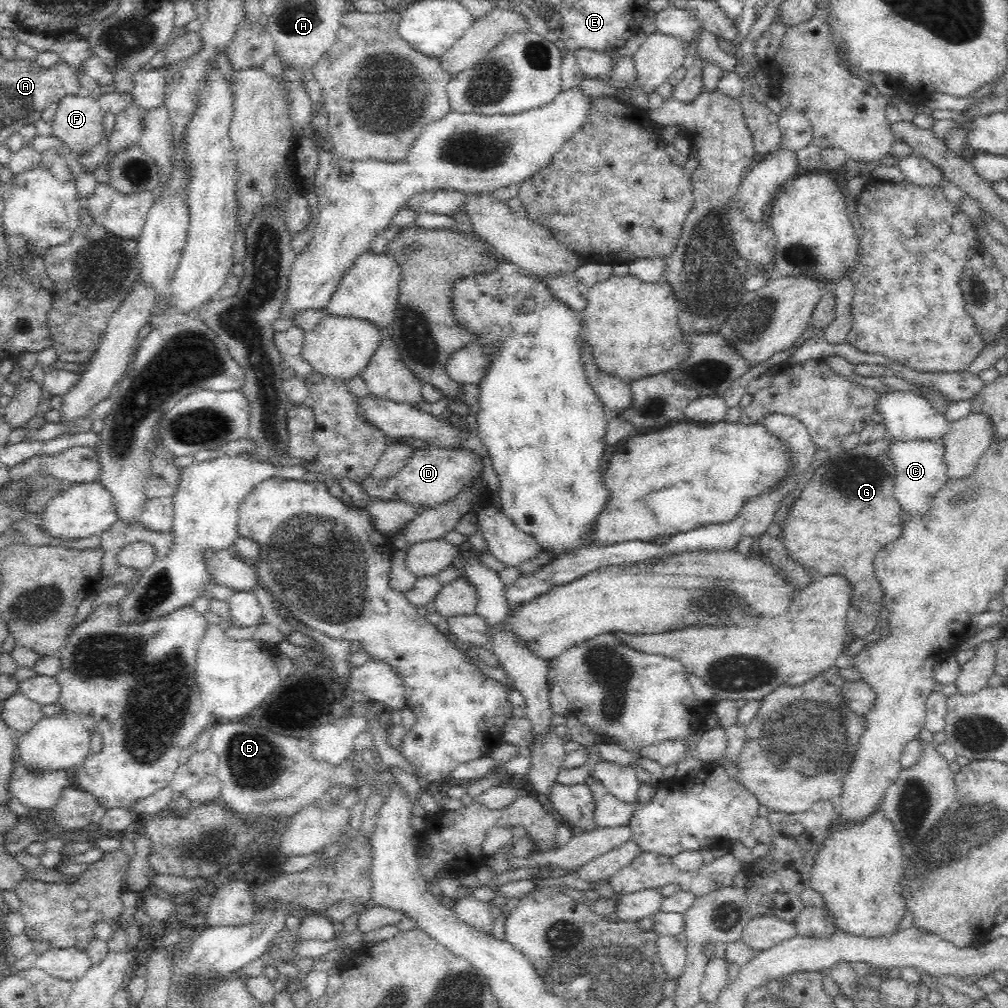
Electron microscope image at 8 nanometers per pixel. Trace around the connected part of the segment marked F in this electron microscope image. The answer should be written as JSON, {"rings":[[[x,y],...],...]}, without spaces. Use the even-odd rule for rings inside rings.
{"rings":[[[66,93],[58,102],[55,115],[51,118],[52,135],[68,146],[74,154],[83,154],[94,148],[104,135],[104,112],[98,99],[89,96],[89,93]]]}

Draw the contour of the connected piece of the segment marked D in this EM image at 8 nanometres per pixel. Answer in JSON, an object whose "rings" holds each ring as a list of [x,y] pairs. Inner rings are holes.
{"rings":[[[427,446],[416,448],[410,460],[394,476],[376,479],[370,473],[357,484],[368,498],[404,500],[416,508],[420,505],[433,507],[452,498],[472,479],[482,477],[482,468],[482,458],[468,449]]]}

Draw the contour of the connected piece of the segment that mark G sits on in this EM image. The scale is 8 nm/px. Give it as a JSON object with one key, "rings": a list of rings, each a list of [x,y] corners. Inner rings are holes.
{"rings":[[[882,437],[866,444],[858,443],[851,449],[830,451],[827,460],[818,466],[808,484],[789,507],[782,522],[782,529],[776,536],[784,544],[786,553],[804,565],[816,570],[819,575],[840,573],[852,583],[852,600],[846,614],[846,627],[853,638],[864,638],[876,629],[876,622],[880,619],[882,604],[882,587],[878,582],[874,562],[878,551],[884,546],[897,540],[902,533],[900,516],[901,506],[896,502],[894,492],[895,468],[890,457],[890,437]]]}

